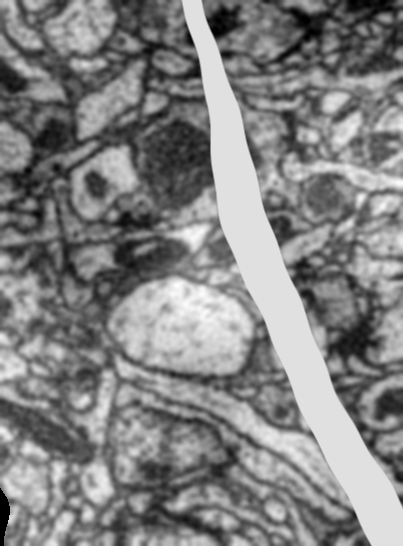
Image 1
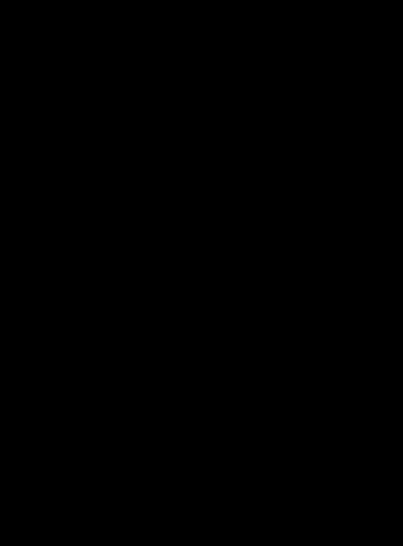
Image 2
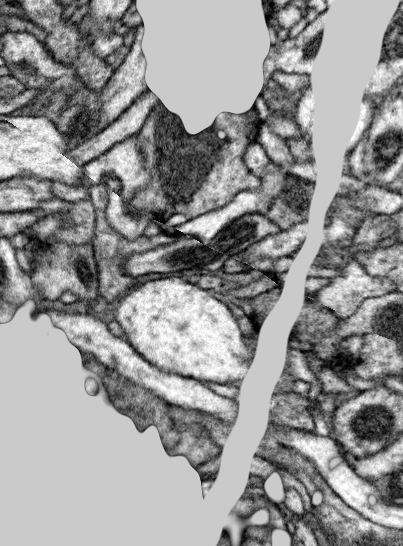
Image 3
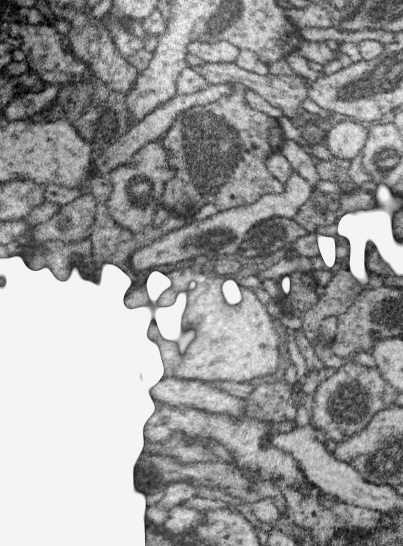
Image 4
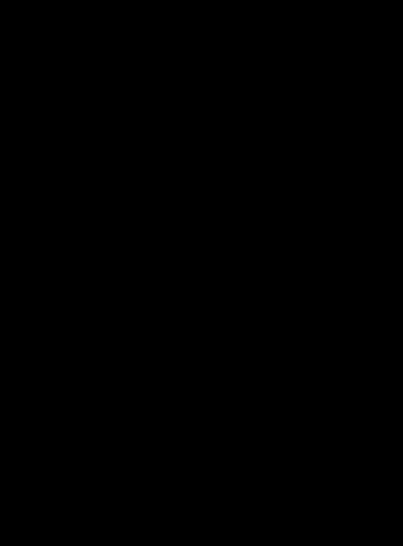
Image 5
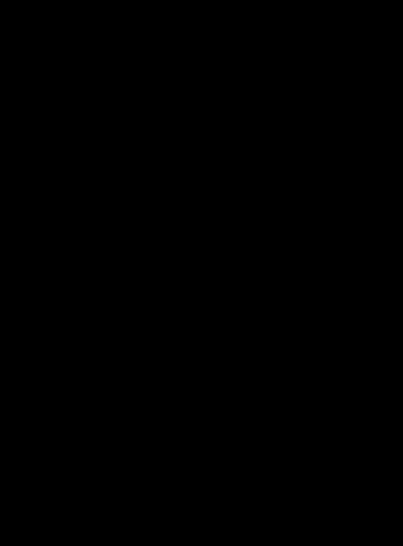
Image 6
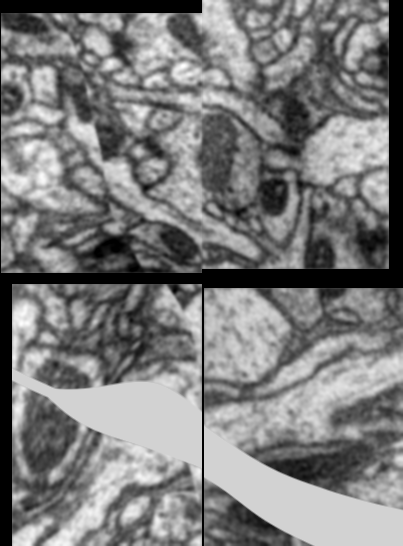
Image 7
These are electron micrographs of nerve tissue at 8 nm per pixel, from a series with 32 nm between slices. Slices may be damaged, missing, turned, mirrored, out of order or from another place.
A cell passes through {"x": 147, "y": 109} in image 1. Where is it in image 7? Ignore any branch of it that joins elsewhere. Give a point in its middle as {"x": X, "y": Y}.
{"x": 209, "y": 76}

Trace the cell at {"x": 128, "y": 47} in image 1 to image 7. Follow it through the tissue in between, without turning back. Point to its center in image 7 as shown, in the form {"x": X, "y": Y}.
{"x": 260, "y": 19}

